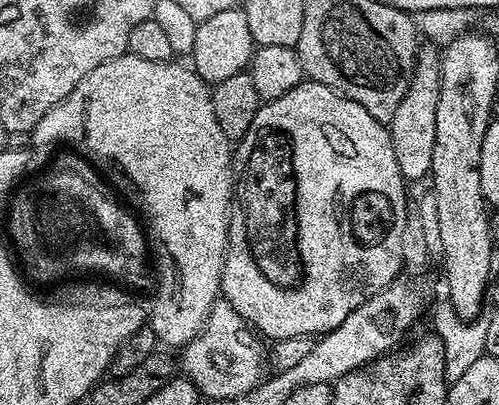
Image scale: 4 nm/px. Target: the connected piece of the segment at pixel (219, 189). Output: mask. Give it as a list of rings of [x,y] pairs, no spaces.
[[[126,52],[117,59],[109,59],[97,67],[93,67],[93,71],[89,71],[89,75],[85,75],[85,79],[81,79],[81,83],[77,83],[77,87],[73,87],[73,91],[69,91],[69,95],[65,95],[65,99],[61,99],[61,103],[57,103],[57,107],[53,107],[49,111],[45,111],[45,115],[41,115],[41,119],[29,134],[29,140],[31,140],[29,145],[30,148],[37,151],[37,155],[41,159],[50,158],[58,150],[55,149],[58,145],[68,145],[71,148],[68,150],[74,151],[78,156],[90,162],[108,182],[111,180],[113,184],[128,189],[127,197],[135,204],[134,212],[138,214],[145,226],[146,248],[149,250],[150,256],[151,253],[155,256],[155,269],[159,272],[159,290],[156,291],[151,305],[149,304],[149,328],[155,333],[156,342],[163,344],[164,341],[167,345],[182,347],[188,345],[202,331],[203,326],[207,323],[207,318],[211,315],[213,303],[220,300],[221,297],[221,275],[227,254],[227,236],[233,212],[233,174],[231,171],[233,143],[227,138],[225,131],[221,131],[221,127],[217,124],[217,115],[213,115],[211,89],[207,82],[202,81],[195,74],[194,68],[188,67],[186,64],[184,64],[185,66],[175,64],[174,60],[149,63],[149,59],[137,59],[132,53]]]

